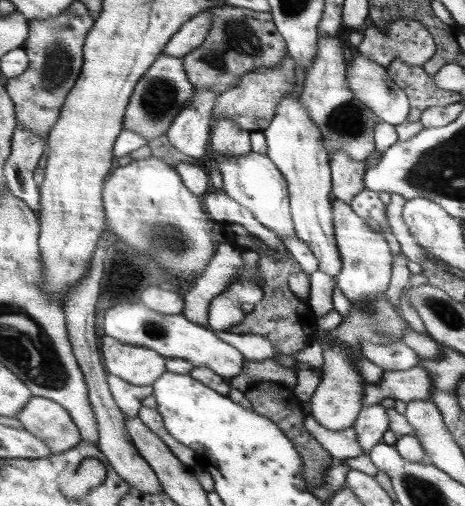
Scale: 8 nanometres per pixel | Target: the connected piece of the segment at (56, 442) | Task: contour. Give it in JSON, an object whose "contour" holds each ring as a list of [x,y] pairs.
{"contour":[[[33,396],[18,419],[27,430],[46,441],[55,454],[73,449],[84,439],[70,410],[48,397]]]}

